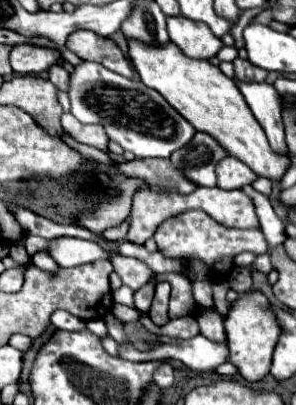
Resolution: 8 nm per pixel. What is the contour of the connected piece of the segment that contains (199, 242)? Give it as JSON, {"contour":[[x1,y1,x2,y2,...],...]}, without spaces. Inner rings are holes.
{"contour":[[199,209,197,211,183,211,175,217,169,217,167,221,163,221,159,225,153,237,163,257,181,259,187,265,191,261,205,263,209,267,209,279,217,279,215,263,223,257,235,257,243,251,251,251,255,255,263,255,269,251,265,235,259,227,255,227,255,229,229,229]]}

